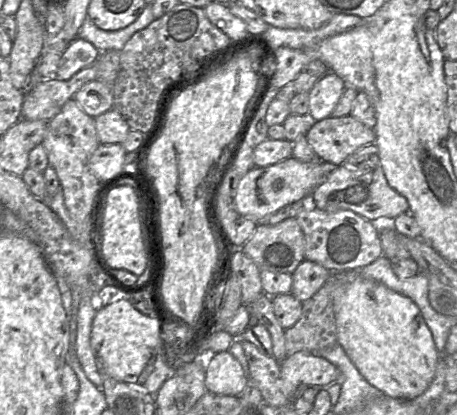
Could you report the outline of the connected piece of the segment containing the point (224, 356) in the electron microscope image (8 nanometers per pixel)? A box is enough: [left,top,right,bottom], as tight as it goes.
[205,351,247,396]

